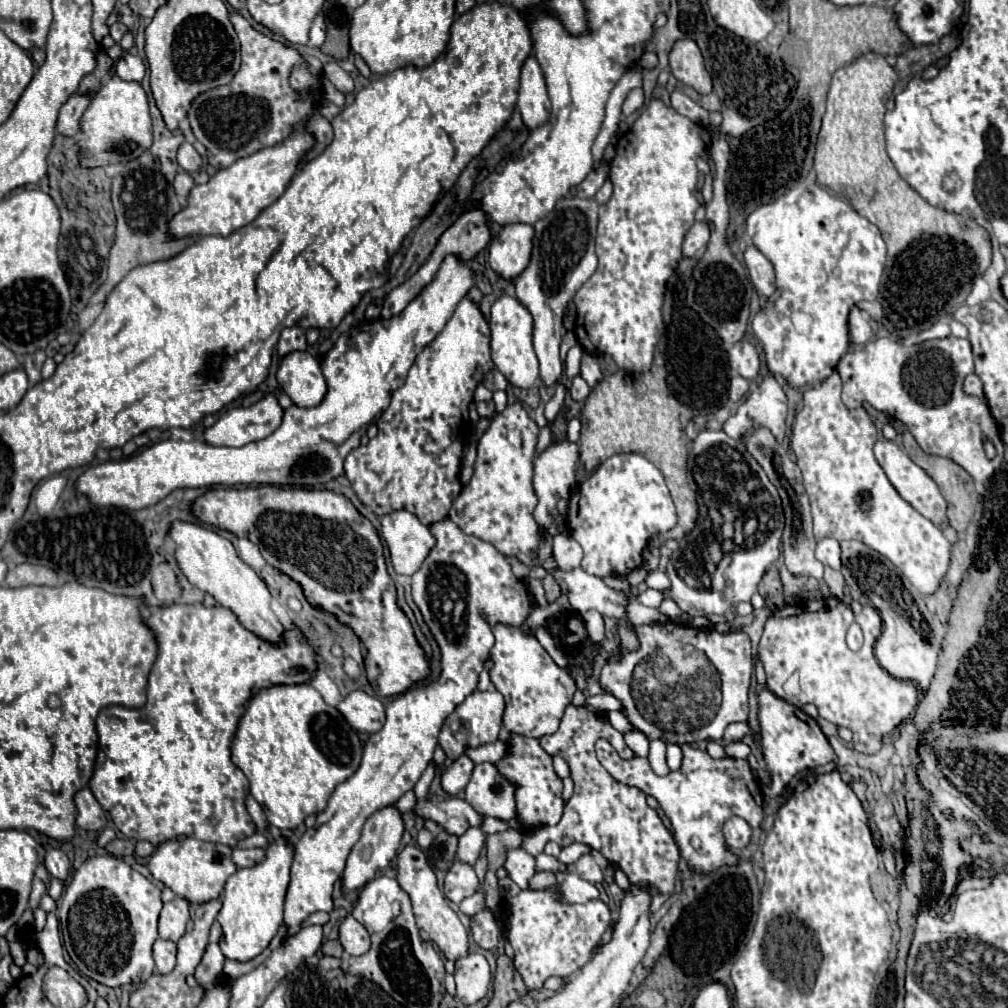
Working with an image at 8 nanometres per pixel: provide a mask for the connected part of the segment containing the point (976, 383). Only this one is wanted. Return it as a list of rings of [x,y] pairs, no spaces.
[[[969,374],[965,378],[965,384],[963,384],[963,390],[971,396],[977,396],[977,398],[983,398],[983,384],[981,384],[981,378],[977,374]]]

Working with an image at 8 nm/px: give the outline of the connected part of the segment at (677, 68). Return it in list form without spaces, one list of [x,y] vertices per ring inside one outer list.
[[[689,38],[677,40],[669,52],[671,74],[685,86],[697,90],[699,94],[711,92],[711,76],[703,66],[703,56],[697,44]]]

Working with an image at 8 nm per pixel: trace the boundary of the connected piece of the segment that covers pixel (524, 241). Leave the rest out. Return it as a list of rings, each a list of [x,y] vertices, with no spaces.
[[[507,224],[489,244],[489,266],[505,280],[515,280],[529,264],[533,248],[531,224]]]

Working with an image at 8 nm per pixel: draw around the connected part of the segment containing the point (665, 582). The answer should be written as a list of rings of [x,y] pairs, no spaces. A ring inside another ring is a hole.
[[[653,570],[647,574],[647,586],[655,588],[655,590],[667,590],[669,588],[669,576],[661,570]]]

